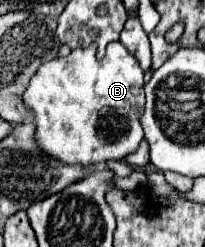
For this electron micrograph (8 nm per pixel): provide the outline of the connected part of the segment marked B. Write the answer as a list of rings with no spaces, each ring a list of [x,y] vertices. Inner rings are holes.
[[[120,41],[108,43],[106,55],[102,59],[96,57],[96,49],[96,45],[74,49],[68,57],[56,57],[40,65],[22,95],[24,105],[34,113],[34,141],[48,157],[66,165],[96,165],[116,159],[120,161],[134,153],[144,137],[140,125],[140,115],[144,113],[144,73],[136,57],[132,57],[132,53],[128,53]]]

